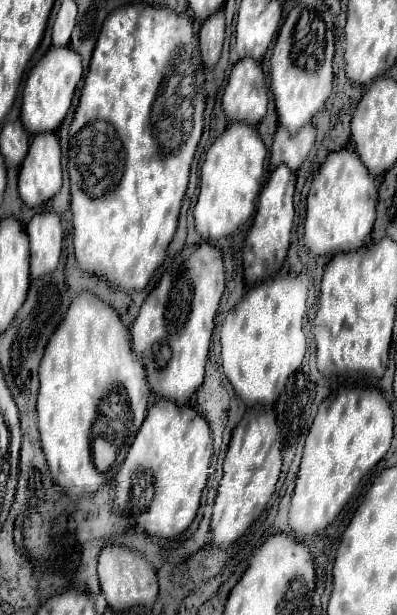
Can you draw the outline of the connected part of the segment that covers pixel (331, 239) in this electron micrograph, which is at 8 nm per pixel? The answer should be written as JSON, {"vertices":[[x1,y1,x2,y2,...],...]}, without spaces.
{"vertices":[[343,147,327,155,325,163,321,165,319,173,315,175,309,195,307,195,307,217,305,217,305,245,313,255,335,255,341,251,359,249,365,239,371,235,373,221,375,221,375,207,377,207,377,191,379,183,365,165,361,163,359,155,353,147]]}

